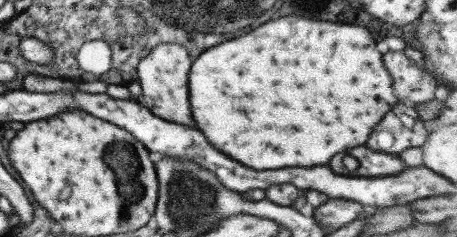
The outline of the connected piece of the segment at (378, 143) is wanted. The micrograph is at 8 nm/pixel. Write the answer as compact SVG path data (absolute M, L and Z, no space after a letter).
M401 103L383 115L383 119L375 125L375 131L369 135L365 147L385 154L398 155L404 149L420 147L427 137L425 123L413 108L409 109Z

